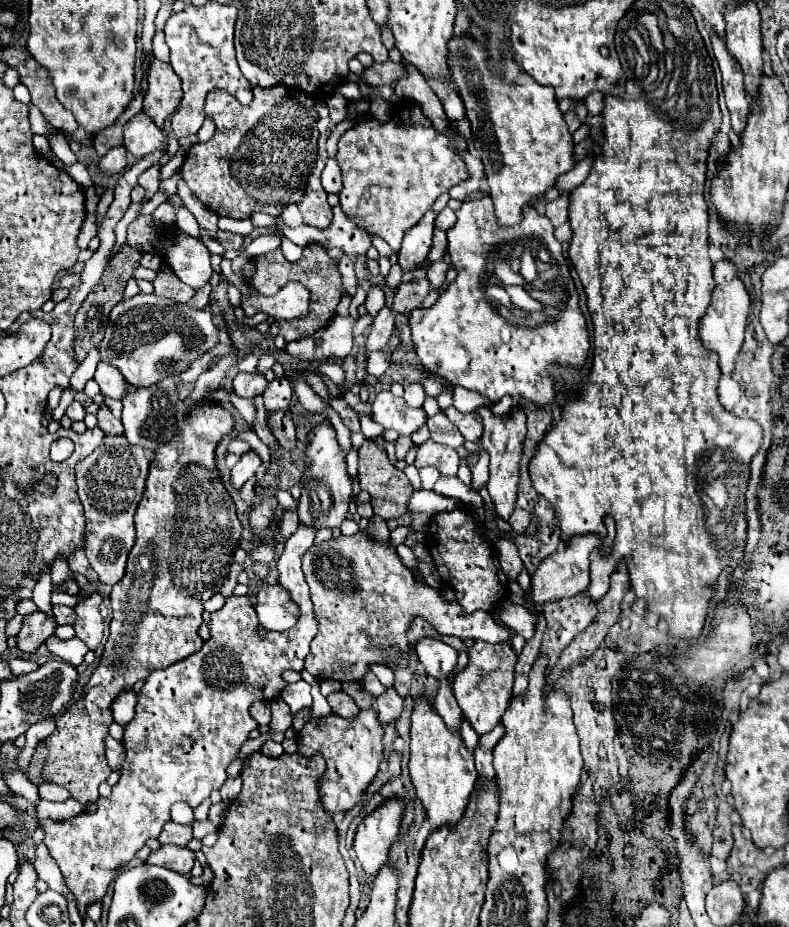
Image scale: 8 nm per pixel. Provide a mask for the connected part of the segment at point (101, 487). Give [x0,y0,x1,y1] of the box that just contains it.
[76,435,150,585]

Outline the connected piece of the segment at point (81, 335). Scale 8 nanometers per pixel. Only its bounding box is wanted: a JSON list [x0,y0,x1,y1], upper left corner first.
[74,243,142,361]

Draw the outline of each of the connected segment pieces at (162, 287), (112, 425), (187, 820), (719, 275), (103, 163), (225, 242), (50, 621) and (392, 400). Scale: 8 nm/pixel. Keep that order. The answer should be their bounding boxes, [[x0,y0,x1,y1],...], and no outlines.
[[152,271,194,303],[96,403,124,433],[170,802,194,825],[700,261,750,375],[98,145,126,173],[216,231,242,249],[16,611,56,653],[372,391,426,435]]

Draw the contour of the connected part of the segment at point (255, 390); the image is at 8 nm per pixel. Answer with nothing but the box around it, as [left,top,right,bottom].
[234,373,268,397]

